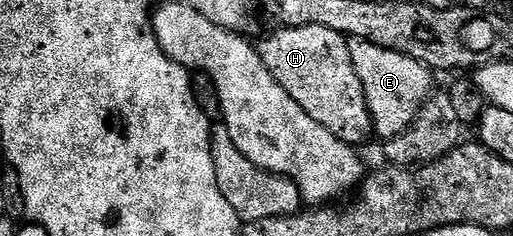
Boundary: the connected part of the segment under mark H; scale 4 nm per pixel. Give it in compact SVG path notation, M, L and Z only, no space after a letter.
M288 26L276 29L276 34L271 34L263 43L258 43L259 59L269 68L269 72L333 136L337 136L343 142L356 148L362 147L362 142L367 142L375 134L375 121L371 118L369 104L365 96L365 88L361 84L361 76L357 76L357 68L353 66L351 55L351 42L343 35L333 32L333 28L317 28L316 26Z

